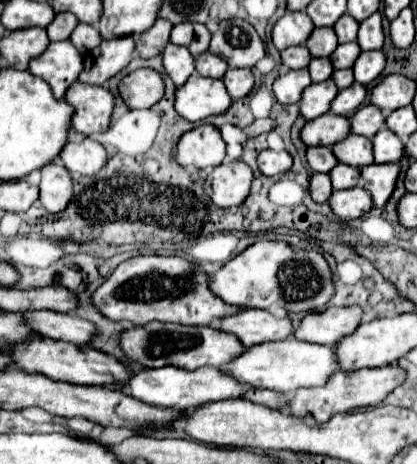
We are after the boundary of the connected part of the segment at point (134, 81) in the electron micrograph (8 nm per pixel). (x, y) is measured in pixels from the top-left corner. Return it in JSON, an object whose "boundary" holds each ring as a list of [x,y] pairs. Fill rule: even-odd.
{"boundary":[[[136,69],[120,81],[118,89],[130,109],[148,109],[164,97],[164,81],[154,69]]]}

